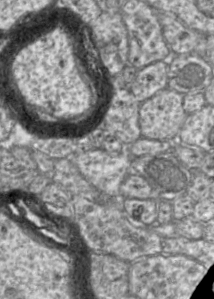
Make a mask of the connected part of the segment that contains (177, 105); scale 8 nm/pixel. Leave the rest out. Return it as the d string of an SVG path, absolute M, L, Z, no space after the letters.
M164 88L141 102L139 126L143 138L177 141L187 113L183 108L184 95Z

